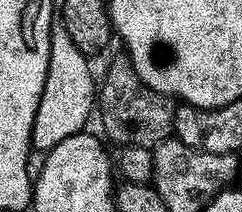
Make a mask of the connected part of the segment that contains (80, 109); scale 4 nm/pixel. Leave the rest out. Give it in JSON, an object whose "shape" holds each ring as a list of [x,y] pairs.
{"shape":[[[62,25],[53,26],[52,40],[50,41],[50,65],[46,73],[46,85],[42,89],[42,101],[38,101],[38,113],[34,117],[34,129],[32,130],[32,146],[40,153],[46,153],[58,145],[58,141],[66,141],[74,133],[85,130],[89,126],[88,118],[94,115],[94,104],[98,99],[98,83],[92,80],[92,71],[88,68],[89,56],[83,55],[74,45],[70,33]]]}

